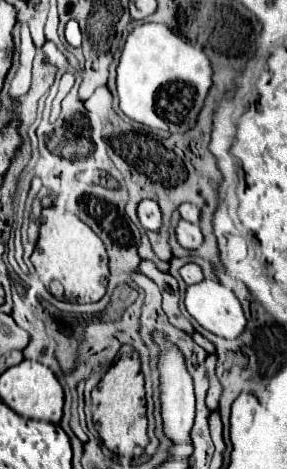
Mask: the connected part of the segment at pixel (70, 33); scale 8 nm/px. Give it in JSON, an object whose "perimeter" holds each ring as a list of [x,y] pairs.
{"perimeter":[[[71,19],[71,21],[67,23],[67,27],[65,27],[65,39],[67,39],[67,43],[73,45],[73,47],[79,47],[79,45],[81,45],[81,29],[79,29],[77,19]]]}

